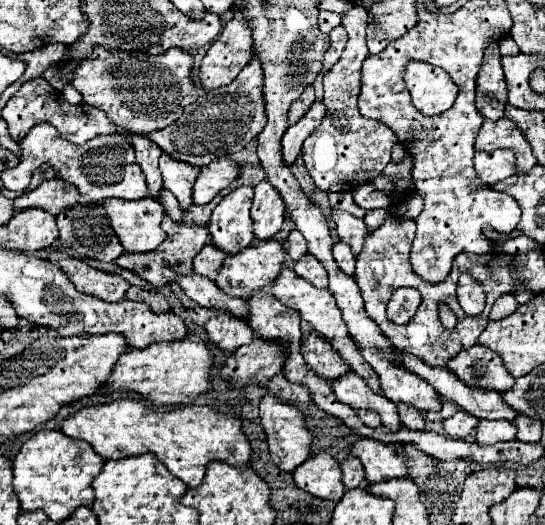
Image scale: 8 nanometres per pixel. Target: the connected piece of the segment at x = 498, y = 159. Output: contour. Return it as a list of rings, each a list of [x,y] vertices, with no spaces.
[[[497,149],[490,153],[477,151],[474,154],[474,169],[484,183],[492,185],[516,173],[516,158],[509,149]]]

